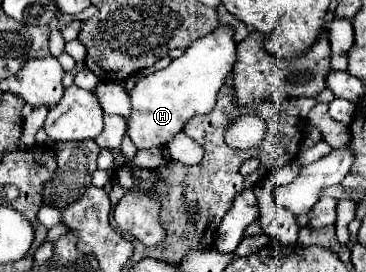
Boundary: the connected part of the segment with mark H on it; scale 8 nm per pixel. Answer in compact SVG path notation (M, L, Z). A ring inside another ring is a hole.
M218 27L188 47L186 53L174 59L166 69L160 69L136 83L130 99L132 111L126 135L138 151L168 145L174 135L184 129L190 117L212 111L218 89L224 85L226 75L232 73L236 63L236 43L232 35L234 31L230 27Z

